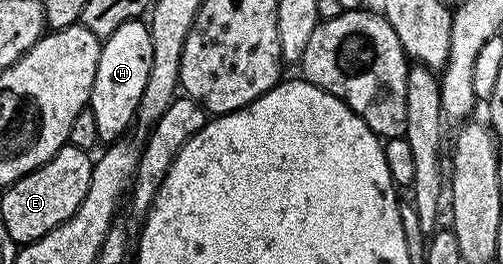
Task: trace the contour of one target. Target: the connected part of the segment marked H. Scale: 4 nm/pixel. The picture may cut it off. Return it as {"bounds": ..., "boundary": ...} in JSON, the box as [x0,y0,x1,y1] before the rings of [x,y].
{"bounds":[90,19,152,142],"boundary":[[[143,19],[122,22],[114,34],[103,37],[90,101],[101,141],[115,142],[121,139],[127,133],[124,131],[128,123],[136,120],[136,107],[140,104],[142,90],[146,90],[151,65],[152,30]]]}

